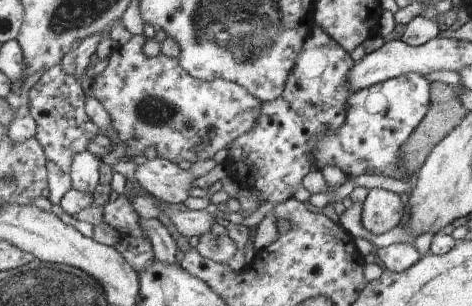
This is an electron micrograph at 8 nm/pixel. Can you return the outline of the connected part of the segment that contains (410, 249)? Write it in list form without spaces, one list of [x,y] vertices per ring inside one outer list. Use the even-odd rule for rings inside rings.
[[[412,242],[391,244],[372,250],[377,262],[380,262],[383,267],[387,267],[387,269],[391,269],[391,271],[397,273],[413,267],[423,257]]]

